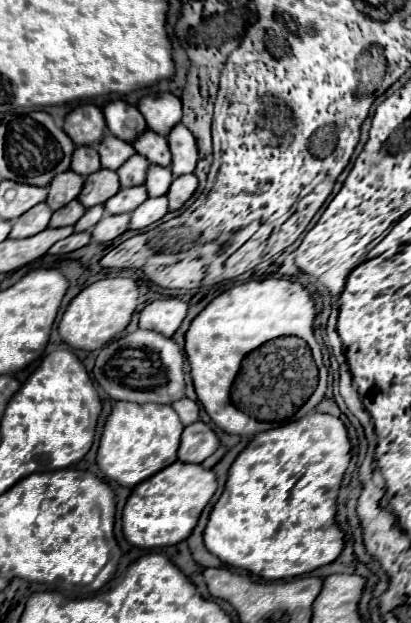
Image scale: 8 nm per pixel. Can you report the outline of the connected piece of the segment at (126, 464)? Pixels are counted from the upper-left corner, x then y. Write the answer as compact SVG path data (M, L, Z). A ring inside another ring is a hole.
M117 401L103 427L97 465L107 479L113 479L123 487L135 487L177 461L181 433L183 425L171 405Z

